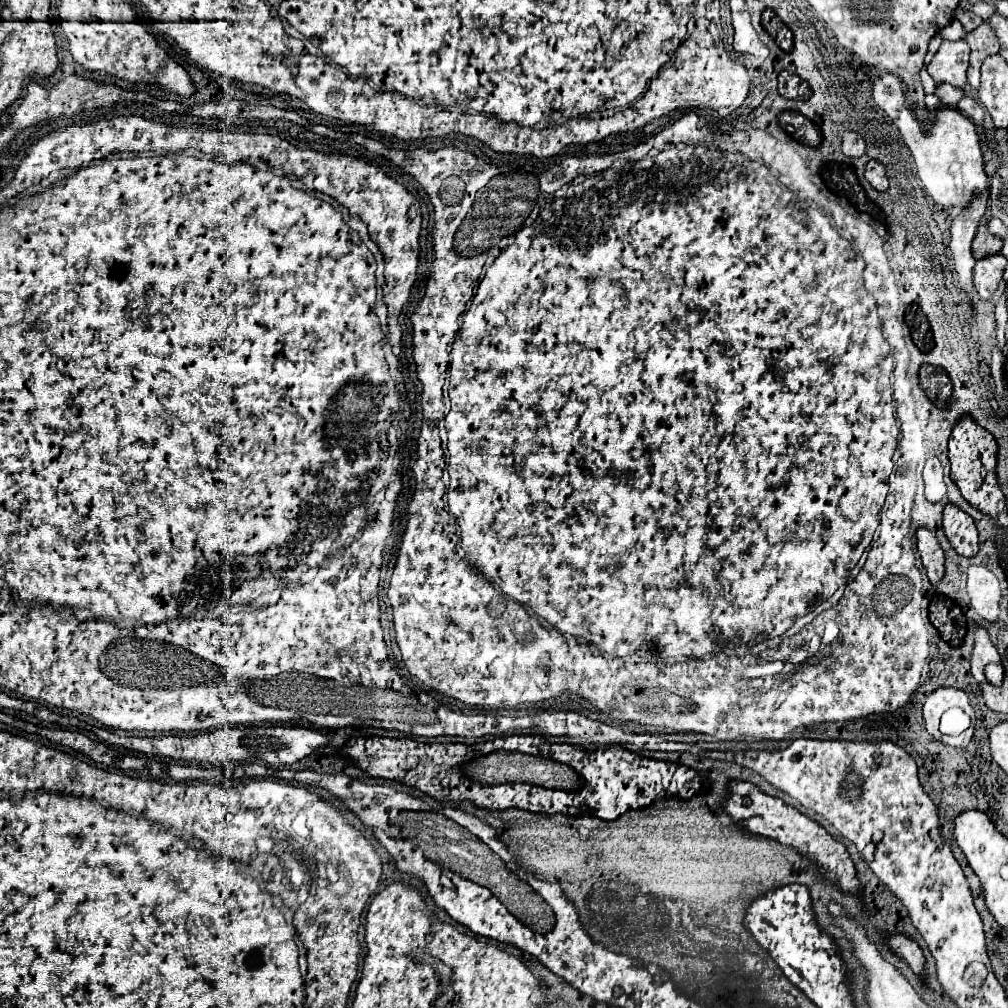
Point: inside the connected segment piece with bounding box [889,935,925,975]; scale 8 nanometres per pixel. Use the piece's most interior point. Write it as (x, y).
(904, 947)

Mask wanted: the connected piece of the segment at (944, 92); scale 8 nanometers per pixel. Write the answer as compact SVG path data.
M939 85L935 89L935 95L941 99L941 103L945 107L955 107L959 103L959 99L963 97L963 91L957 89L957 87L953 87L953 85Z

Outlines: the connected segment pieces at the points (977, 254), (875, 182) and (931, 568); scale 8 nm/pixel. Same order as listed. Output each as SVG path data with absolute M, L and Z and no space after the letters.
M979 225L979 231L973 239L973 257L975 259L985 259L989 255L1001 253L1001 239L991 235L985 225Z
M871 159L871 161L867 163L867 167L865 167L865 179L867 179L877 191L885 191L885 189L887 189L885 167L883 167L879 161L875 161L875 159Z
M927 527L917 529L917 547L921 553L921 563L927 571L931 583L937 583L943 577L943 549L939 547L935 533Z

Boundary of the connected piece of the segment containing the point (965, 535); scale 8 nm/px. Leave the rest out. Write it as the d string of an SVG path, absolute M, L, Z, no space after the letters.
M947 503L943 509L943 533L949 539L951 547L965 557L973 557L979 549L975 523L965 511L957 509L953 503Z

